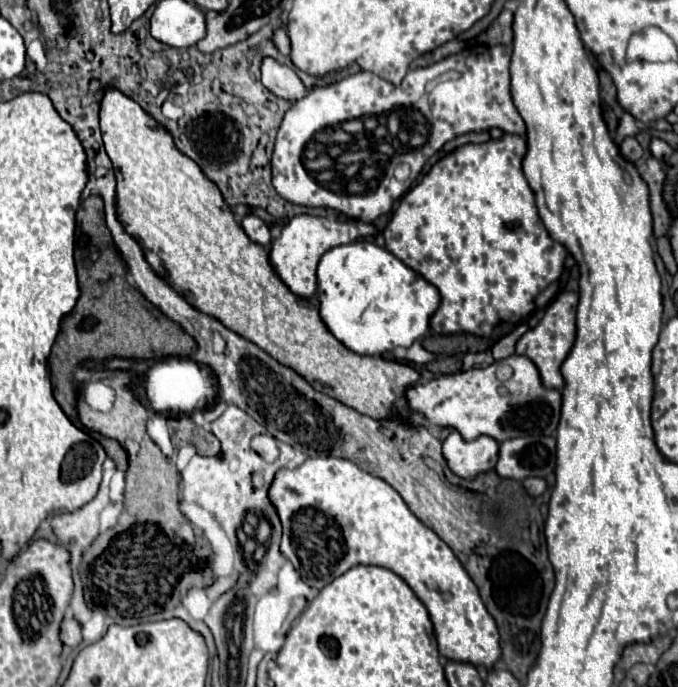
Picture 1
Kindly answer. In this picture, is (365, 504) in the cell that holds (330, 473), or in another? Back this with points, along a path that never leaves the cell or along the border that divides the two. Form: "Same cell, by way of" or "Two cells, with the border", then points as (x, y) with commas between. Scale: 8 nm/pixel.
Same cell, by way of (345, 491)

